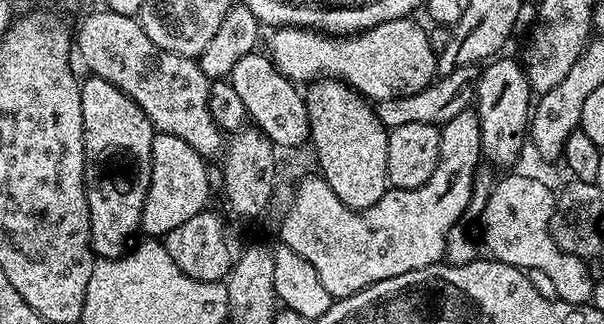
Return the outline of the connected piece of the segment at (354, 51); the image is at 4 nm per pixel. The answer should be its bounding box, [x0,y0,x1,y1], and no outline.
[270,18,437,102]

